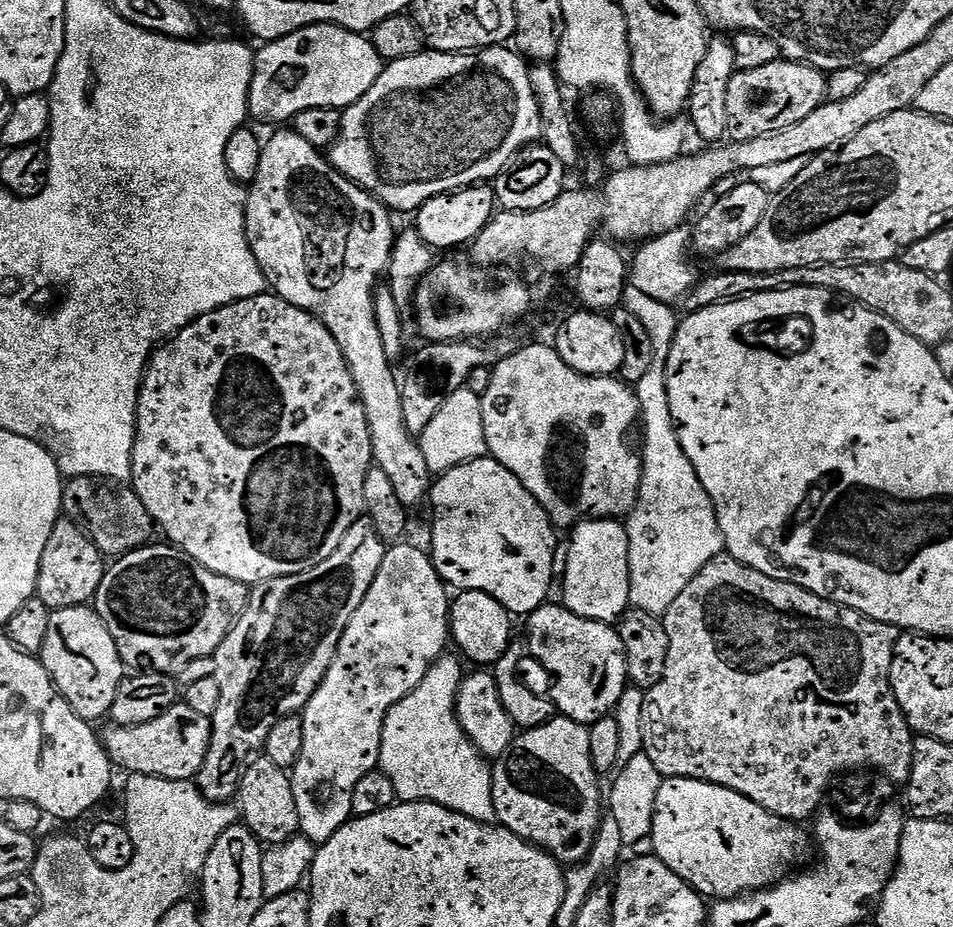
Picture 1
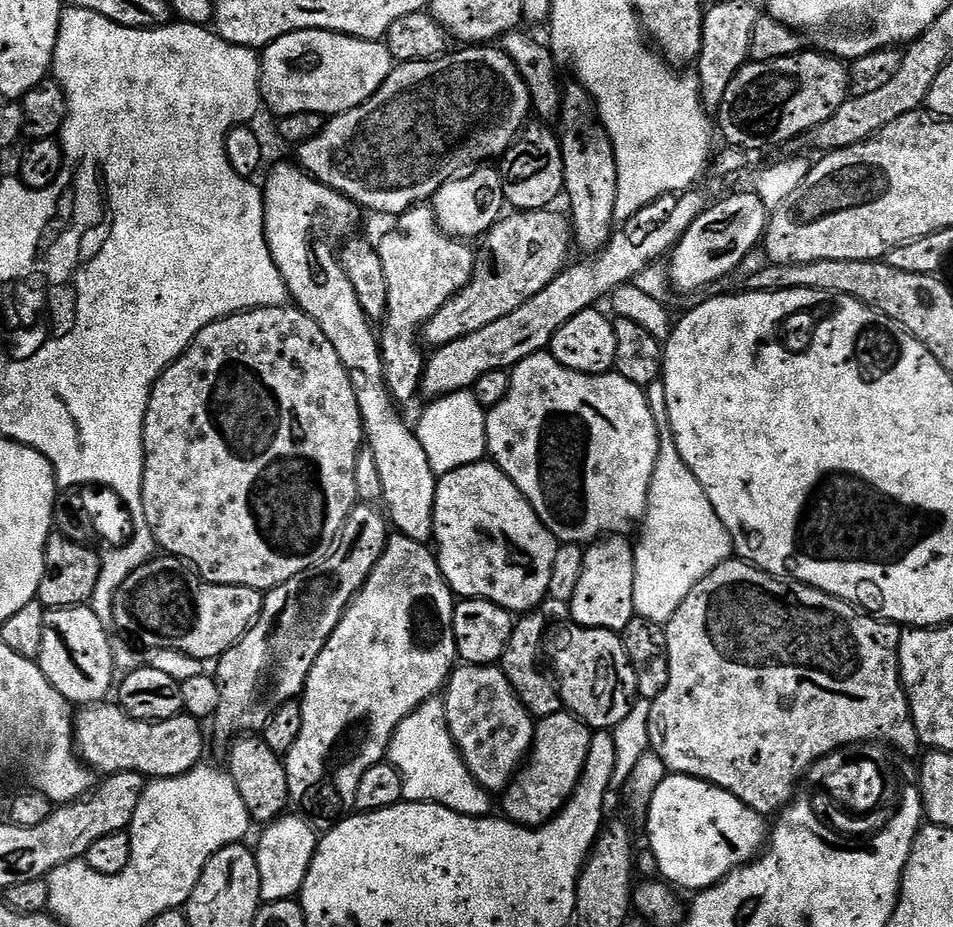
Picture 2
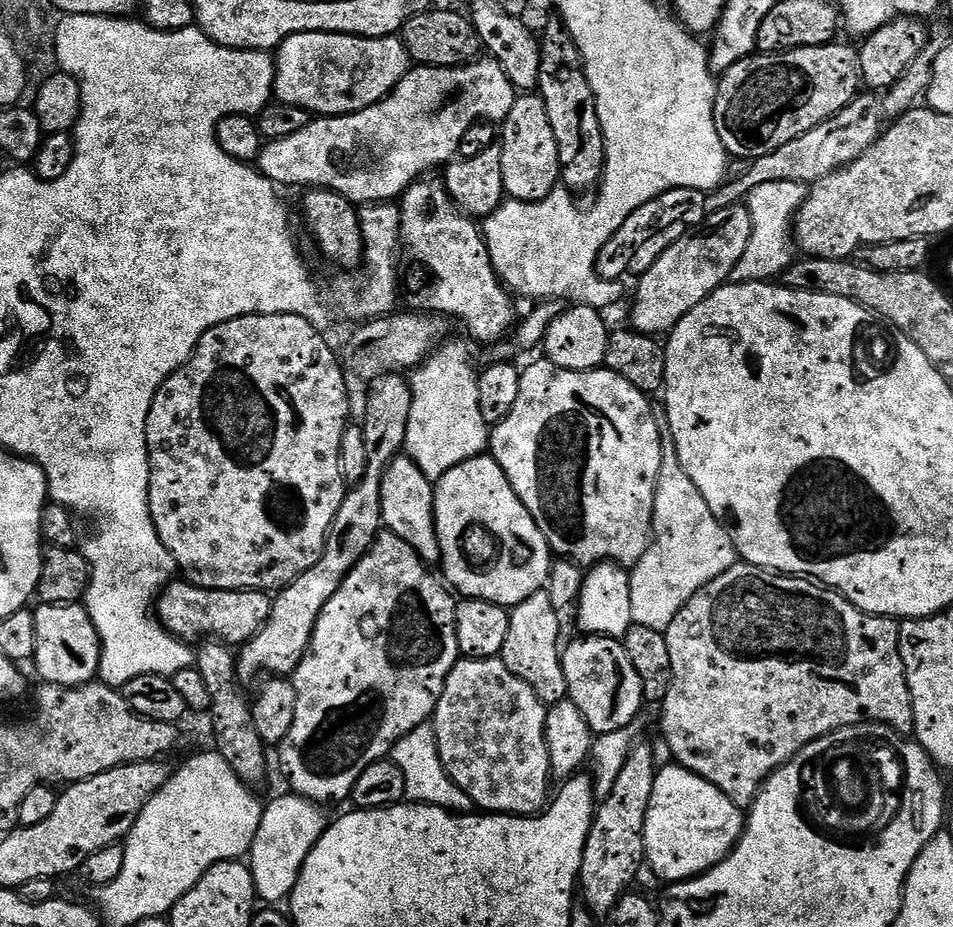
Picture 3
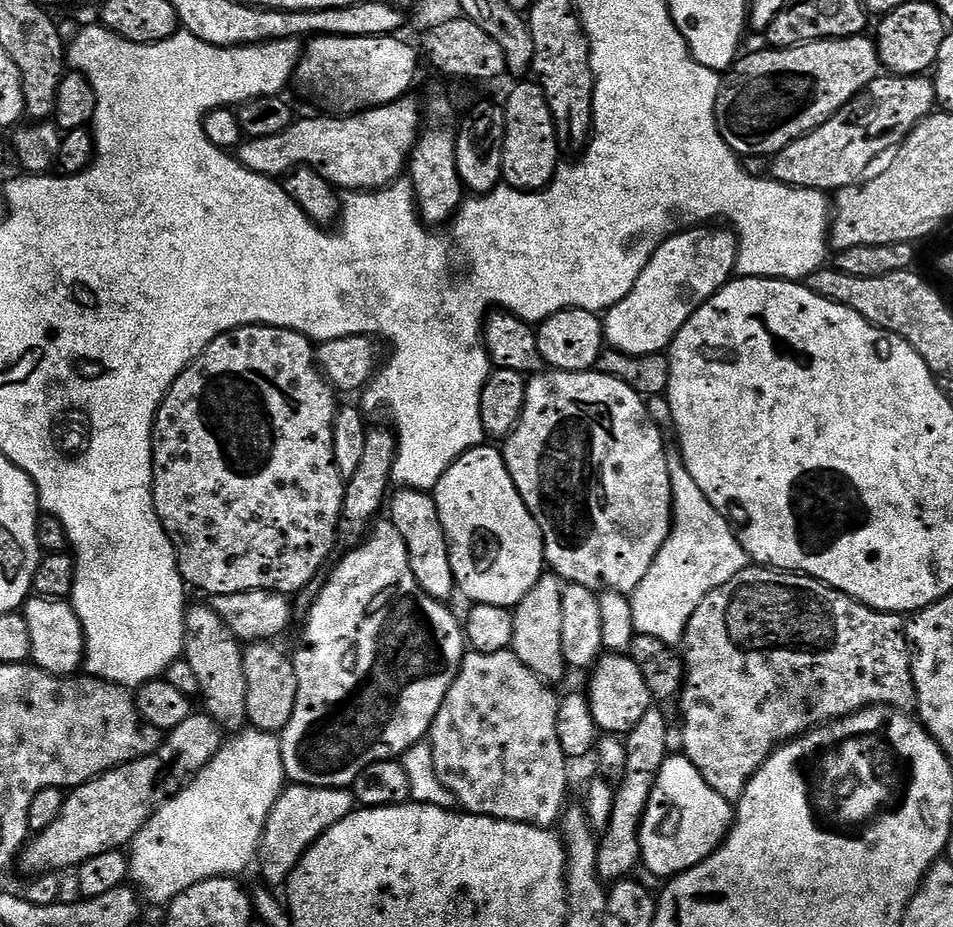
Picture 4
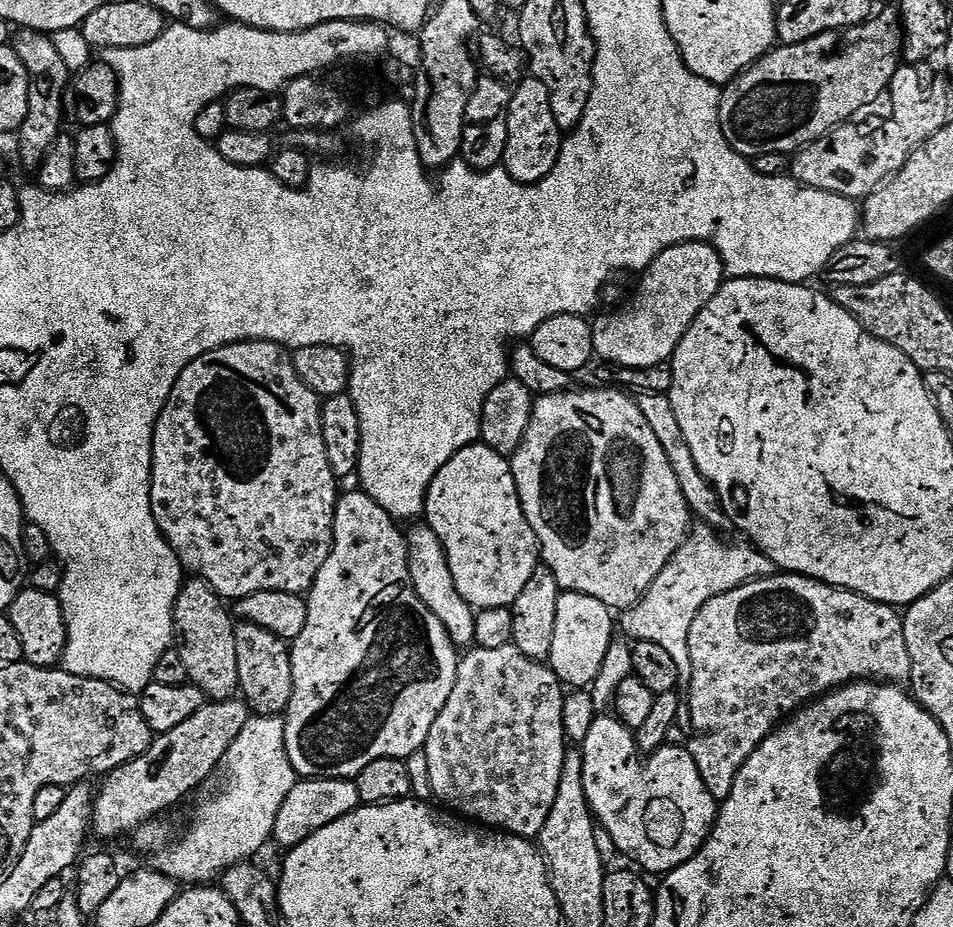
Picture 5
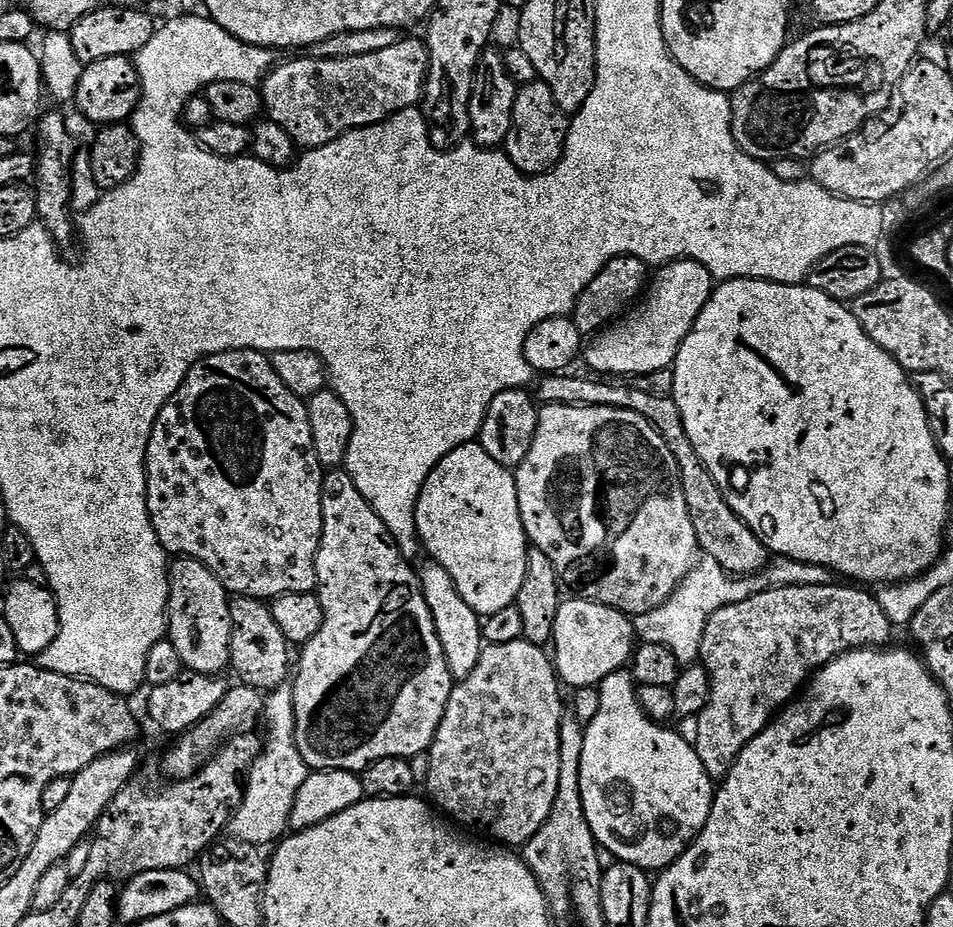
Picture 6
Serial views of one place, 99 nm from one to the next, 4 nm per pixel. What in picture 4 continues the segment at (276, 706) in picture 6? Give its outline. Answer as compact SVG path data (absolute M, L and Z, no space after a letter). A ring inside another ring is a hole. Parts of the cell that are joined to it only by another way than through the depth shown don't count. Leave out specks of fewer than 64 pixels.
M251 726L237 731L233 736L236 736L233 740L231 737L227 742L220 745L218 754L214 754L214 758L210 758L208 765L177 796L170 797L165 804L160 805L156 809L156 813L144 823L142 830L138 830L138 834L133 838L130 845L130 880L142 893L143 899L147 903L149 900L152 904L167 906L172 903L174 898L178 898L178 894L190 890L190 886L194 886L198 882L213 880L216 876L227 876L229 878L239 877L241 875L239 872L246 871L248 863L251 860L253 863L257 859L260 850L260 839L264 836L264 827L268 821L268 816L272 812L272 808L276 804L276 800L280 797L281 791L286 784L282 750L280 749L280 737L270 732L259 732L257 728Z

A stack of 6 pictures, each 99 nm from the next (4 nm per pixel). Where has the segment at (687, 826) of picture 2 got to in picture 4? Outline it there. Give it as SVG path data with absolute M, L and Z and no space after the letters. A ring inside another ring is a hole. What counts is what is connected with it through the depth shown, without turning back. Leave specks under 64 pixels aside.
M669 755L658 774L658 782L644 811L644 821L640 824L640 855L643 867L648 867L656 876L671 878L698 866L724 843L728 831L732 828L733 819L733 805L726 798L722 798L718 790L708 785L706 778L698 774L698 770L688 761L687 756Z

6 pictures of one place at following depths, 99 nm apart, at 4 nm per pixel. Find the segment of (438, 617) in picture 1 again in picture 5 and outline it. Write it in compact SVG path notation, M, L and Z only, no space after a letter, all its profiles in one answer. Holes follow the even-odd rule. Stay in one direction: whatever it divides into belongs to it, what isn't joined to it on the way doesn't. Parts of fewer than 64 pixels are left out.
M362 490L348 492L336 501L336 513L332 523L332 549L322 562L322 570L318 570L318 578L307 593L308 613L306 626L296 640L291 641L292 669L294 670L294 690L290 698L290 706L284 716L286 730L286 754L290 758L290 766L297 777L309 780L351 780L359 772L366 770L370 762L378 762L378 758L398 758L407 761L409 756L423 749L426 738L430 734L430 726L442 714L442 706L446 706L446 698L450 698L450 690L454 690L454 682L458 674L460 656L451 638L446 634L446 626L430 614L426 602L418 598L412 585L408 569L408 541L403 531L399 532L397 521L393 520L374 498L370 498Z

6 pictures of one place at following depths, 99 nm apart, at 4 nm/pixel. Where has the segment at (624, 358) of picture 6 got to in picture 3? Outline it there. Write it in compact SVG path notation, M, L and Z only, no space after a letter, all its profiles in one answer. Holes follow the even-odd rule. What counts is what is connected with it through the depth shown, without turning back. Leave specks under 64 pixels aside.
M740 202L730 204L729 208L720 208L717 212L715 209L691 235L674 242L654 262L654 266L639 277L640 285L636 288L636 301L632 304L632 320L630 320L631 327L635 328L636 331L649 334L671 332L686 313L694 310L694 306L698 306L708 295L714 290L718 290L723 284L729 283L731 276L728 275L731 272L733 275L739 269L742 254L746 254L746 246L750 246L750 234L752 233L752 219L747 207Z

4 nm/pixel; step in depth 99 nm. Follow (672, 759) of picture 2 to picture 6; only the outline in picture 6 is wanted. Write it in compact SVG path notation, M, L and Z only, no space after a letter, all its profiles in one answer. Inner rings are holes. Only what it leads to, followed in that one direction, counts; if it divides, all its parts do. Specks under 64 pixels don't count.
M838 584L767 588L762 594L746 598L746 602L722 606L722 610L718 610L718 614L706 622L699 663L710 674L712 685L710 698L698 716L698 742L694 747L713 781L723 781L744 747L772 723L777 713L825 664L854 648L879 648L891 641L888 639L894 632L894 626L875 597L863 587L839 588Z

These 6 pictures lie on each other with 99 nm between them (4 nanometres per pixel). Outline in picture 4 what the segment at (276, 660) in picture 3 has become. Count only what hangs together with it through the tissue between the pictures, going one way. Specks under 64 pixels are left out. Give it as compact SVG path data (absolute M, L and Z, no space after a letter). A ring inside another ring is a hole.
M369 427L366 434L366 454L362 454L362 462L358 465L358 470L353 476L347 477L344 485L344 505L340 511L338 532L343 543L345 540L348 546L355 545L369 531L373 521L381 515L380 507L383 504L385 507L386 497L389 495L388 488L390 489L392 484L392 467L396 461L397 451L398 441L391 427Z

